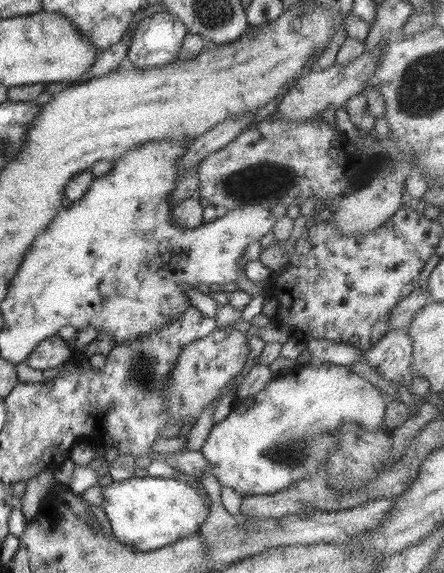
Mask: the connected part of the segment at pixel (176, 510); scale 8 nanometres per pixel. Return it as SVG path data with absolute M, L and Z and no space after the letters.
M134 475L101 488L103 499L98 510L106 513L116 541L138 552L158 550L198 533L210 512L209 496L198 478L182 481Z

